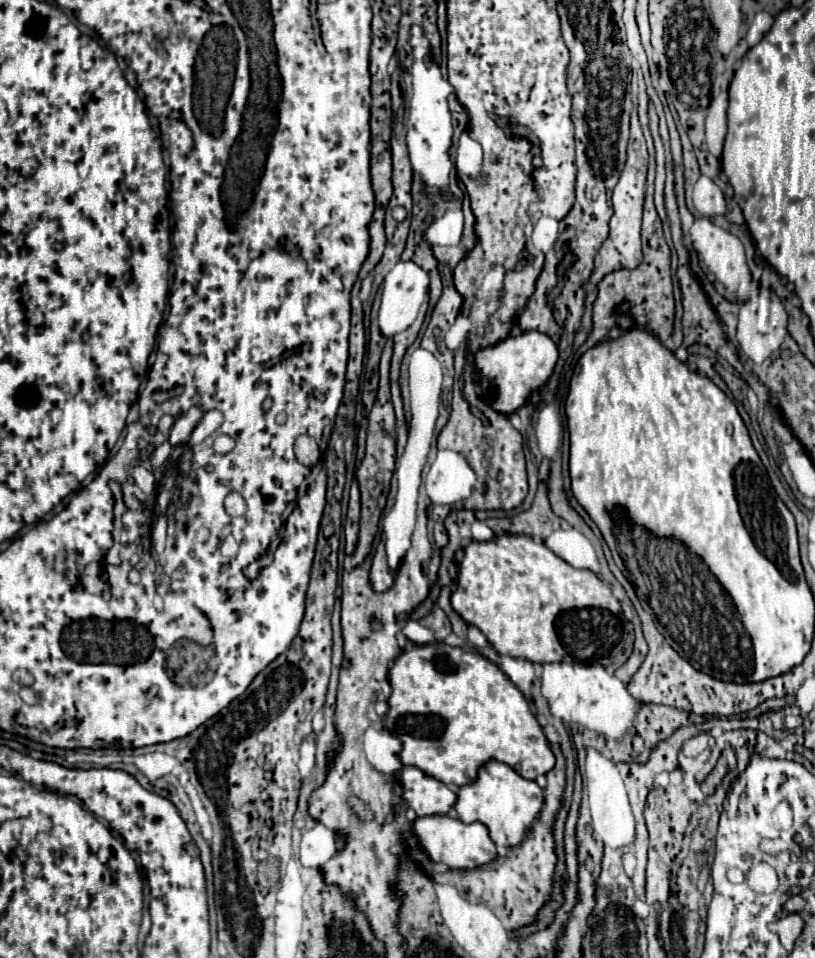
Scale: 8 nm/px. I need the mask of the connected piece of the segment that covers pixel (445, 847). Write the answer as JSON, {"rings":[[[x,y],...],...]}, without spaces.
{"rings":[[[433,815],[417,817],[413,823],[423,849],[435,863],[445,863],[449,869],[475,869],[497,859],[495,843],[489,837],[489,831],[483,823],[463,823],[451,815]]]}

